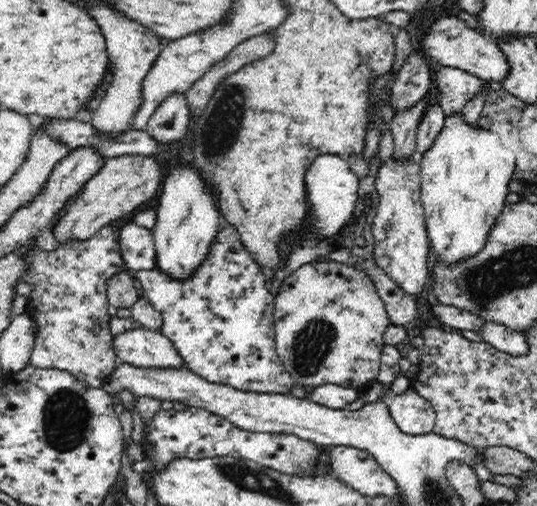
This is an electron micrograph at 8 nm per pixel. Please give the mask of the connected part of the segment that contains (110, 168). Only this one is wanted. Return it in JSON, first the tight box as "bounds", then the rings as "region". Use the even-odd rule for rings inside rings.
{"bounds":[53,155,161,244],"region":[[[125,155],[106,159],[99,173],[85,183],[57,217],[53,225],[55,239],[61,244],[69,239],[89,239],[112,221],[137,212],[141,205],[157,195],[161,173],[153,156]]]}

